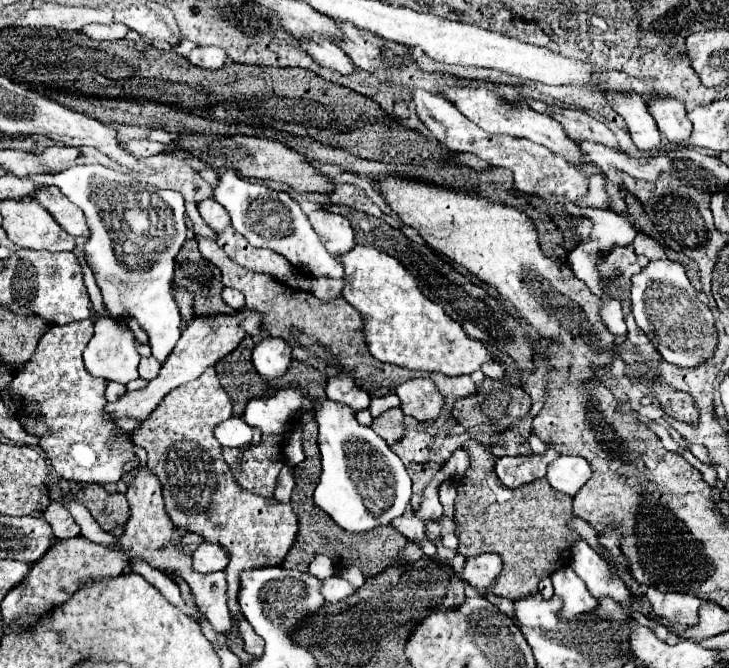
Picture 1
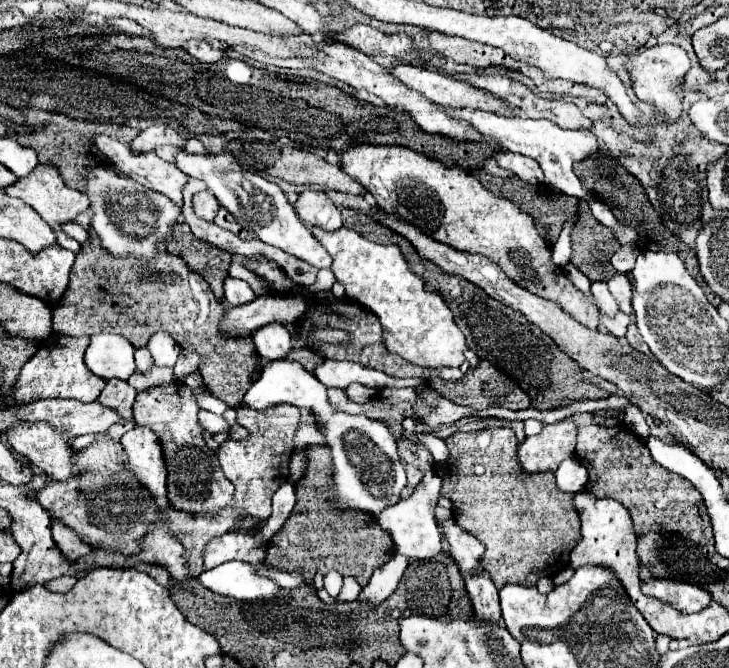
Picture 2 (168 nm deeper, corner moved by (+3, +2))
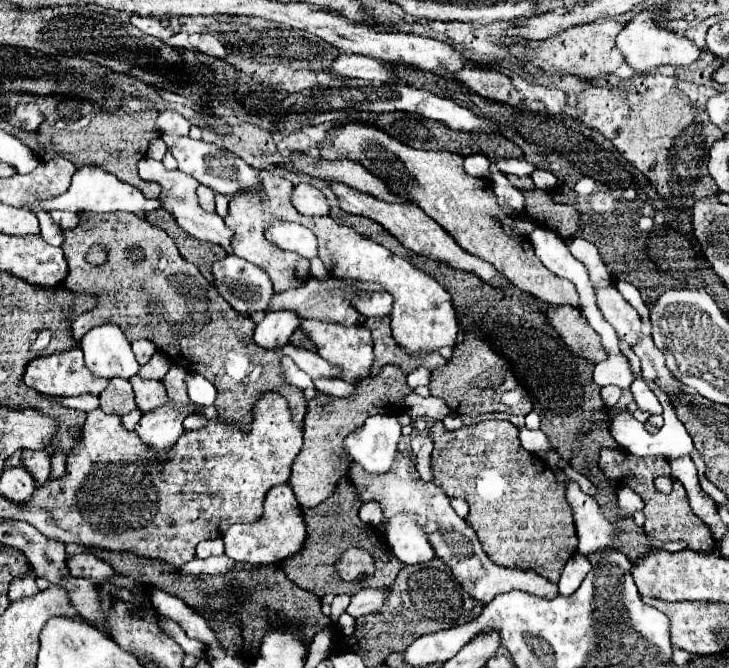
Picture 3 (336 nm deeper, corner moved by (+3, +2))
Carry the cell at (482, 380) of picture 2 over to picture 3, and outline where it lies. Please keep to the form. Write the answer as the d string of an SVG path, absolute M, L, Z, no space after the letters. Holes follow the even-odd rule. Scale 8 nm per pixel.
M472 330L464 336L464 342L454 346L452 360L446 366L432 372L430 382L432 396L442 398L456 414L486 414L486 412L506 412L526 416L532 410L532 400L524 386L512 376L508 362L488 348L488 342L480 336L480 330Z

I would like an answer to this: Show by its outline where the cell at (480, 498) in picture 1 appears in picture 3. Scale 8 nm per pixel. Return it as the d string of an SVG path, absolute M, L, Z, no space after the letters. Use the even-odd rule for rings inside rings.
M486 420L462 426L454 432L446 430L442 422L434 422L428 430L434 442L432 474L434 484L444 488L450 498L462 498L470 506L466 522L476 530L484 552L500 566L530 568L550 582L558 582L564 564L574 556L572 552L572 508L566 502L564 486L556 482L554 472L538 456L526 452L518 440L518 428L508 420Z

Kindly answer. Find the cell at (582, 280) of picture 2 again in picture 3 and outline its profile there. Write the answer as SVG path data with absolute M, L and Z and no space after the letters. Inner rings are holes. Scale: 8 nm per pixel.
M612 284L596 290L596 296L598 308L602 310L604 318L614 326L616 334L630 346L634 346L642 336L642 320L638 312L624 300L624 296Z

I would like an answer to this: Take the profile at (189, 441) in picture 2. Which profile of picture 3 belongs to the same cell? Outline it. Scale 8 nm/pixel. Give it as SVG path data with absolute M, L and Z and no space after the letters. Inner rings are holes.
M132 376L130 384L132 384L134 394L136 394L136 406L142 412L164 406L168 402L166 388L160 380L144 380L140 376Z

